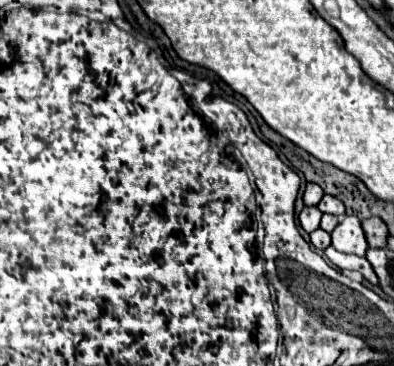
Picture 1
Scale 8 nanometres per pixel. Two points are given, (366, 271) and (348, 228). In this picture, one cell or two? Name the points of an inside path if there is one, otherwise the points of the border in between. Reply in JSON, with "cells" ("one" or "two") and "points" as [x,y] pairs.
{"cells":"two","points":[[331,245],[336,250],[338,250],[338,252],[343,252],[344,254],[365,256]]}

